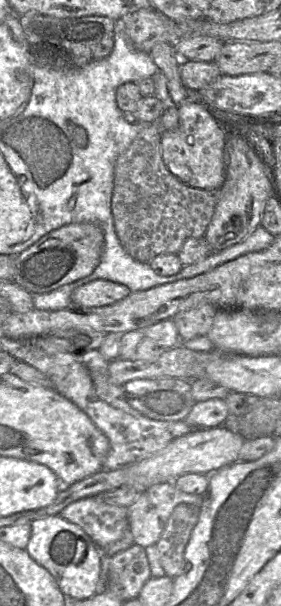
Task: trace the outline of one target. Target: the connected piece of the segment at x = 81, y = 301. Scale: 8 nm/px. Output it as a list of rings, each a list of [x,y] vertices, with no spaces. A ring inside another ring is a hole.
[[[96,279],[76,288],[71,294],[73,304],[86,307],[112,305],[132,291],[125,286],[106,279]]]

